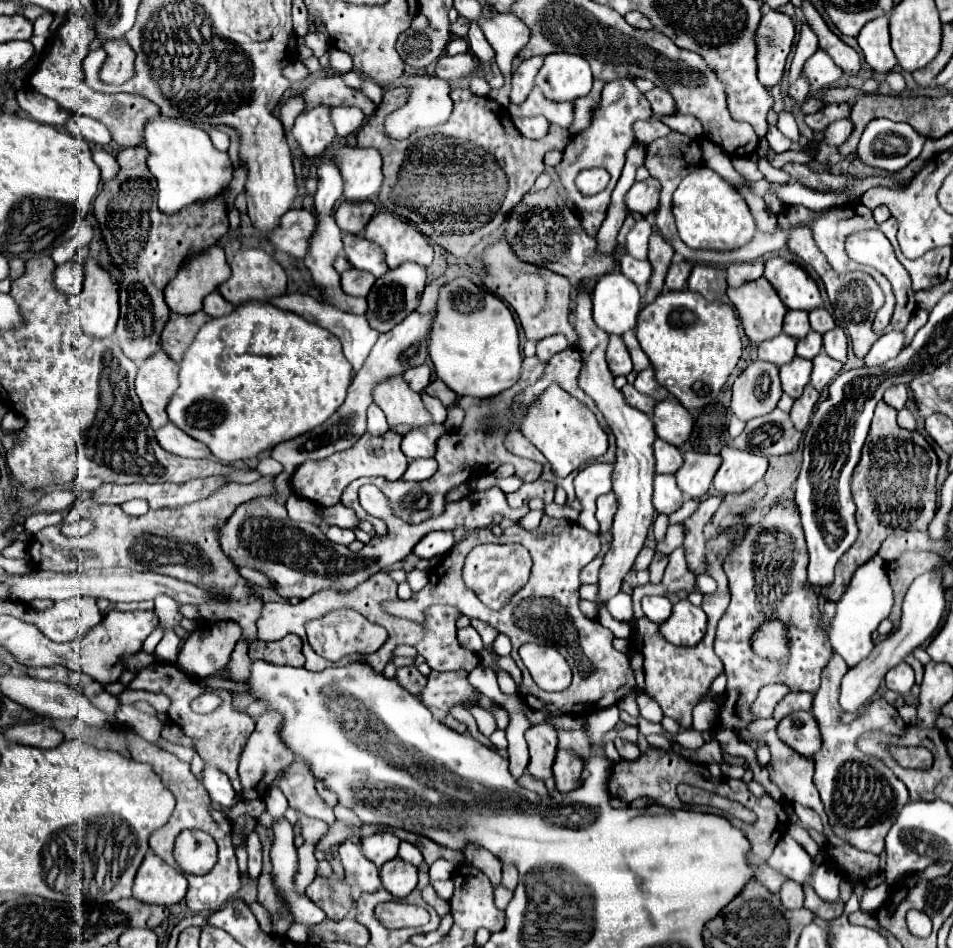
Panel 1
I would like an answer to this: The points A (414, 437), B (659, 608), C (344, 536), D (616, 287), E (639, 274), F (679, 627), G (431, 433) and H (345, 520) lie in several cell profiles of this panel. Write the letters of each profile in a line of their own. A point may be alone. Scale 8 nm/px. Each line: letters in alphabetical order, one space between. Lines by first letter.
A G
B
C
D
E
F
H

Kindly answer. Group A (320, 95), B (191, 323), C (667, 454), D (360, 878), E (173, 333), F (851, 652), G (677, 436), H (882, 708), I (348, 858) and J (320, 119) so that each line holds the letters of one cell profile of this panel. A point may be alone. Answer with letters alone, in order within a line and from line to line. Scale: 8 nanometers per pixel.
A
B E
C
D I
F
G
H
J

